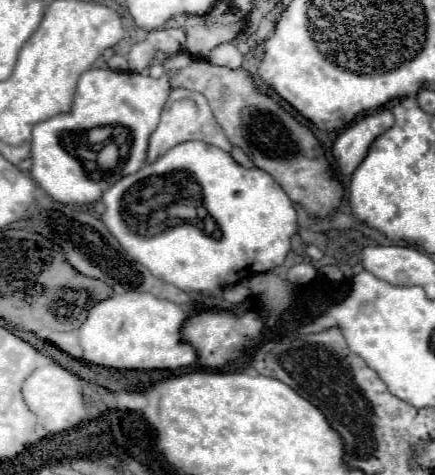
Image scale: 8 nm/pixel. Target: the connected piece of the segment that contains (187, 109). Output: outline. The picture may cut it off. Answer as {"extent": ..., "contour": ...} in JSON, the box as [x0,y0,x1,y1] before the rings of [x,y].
{"extent":[148,88,232,162],"contour":[[[174,88],[170,92],[170,98],[162,110],[162,118],[158,128],[154,130],[154,134],[150,136],[150,148],[148,148],[148,162],[154,162],[156,158],[160,158],[164,152],[168,152],[172,146],[186,142],[186,140],[202,140],[208,144],[214,144],[226,152],[232,150],[232,144],[228,142],[224,130],[220,130],[220,126],[216,124],[212,112],[208,106],[198,106],[196,100],[192,96],[186,96],[184,88]]]}

